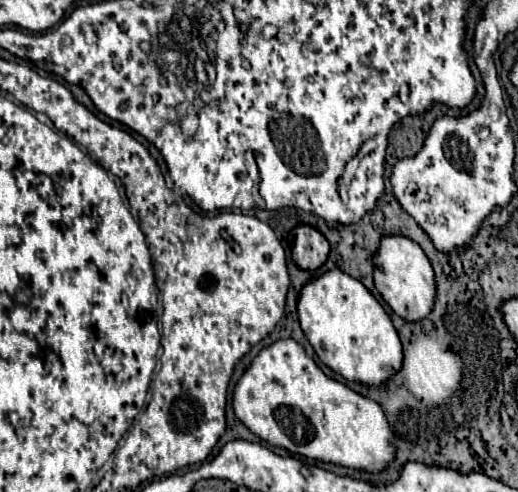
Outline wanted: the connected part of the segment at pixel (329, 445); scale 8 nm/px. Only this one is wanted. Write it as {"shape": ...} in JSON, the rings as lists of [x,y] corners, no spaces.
{"shape":[[[279,339],[257,353],[235,383],[233,411],[251,433],[293,455],[371,473],[381,471],[395,455],[381,407],[327,377],[295,339]]]}

